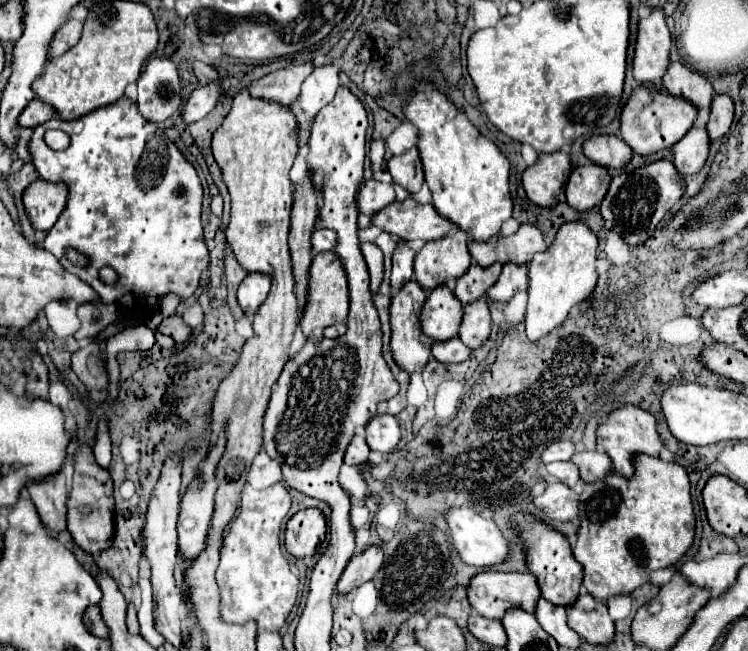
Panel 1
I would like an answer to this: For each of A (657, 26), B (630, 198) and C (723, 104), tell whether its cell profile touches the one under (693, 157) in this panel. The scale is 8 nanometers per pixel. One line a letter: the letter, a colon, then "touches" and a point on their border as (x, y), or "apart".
A: apart
B: touches (675, 167)
C: touches (708, 134)

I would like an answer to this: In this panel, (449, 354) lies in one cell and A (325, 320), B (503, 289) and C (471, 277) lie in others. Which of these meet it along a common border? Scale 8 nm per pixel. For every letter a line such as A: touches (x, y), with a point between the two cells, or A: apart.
A: apart
B: apart
C: apart

